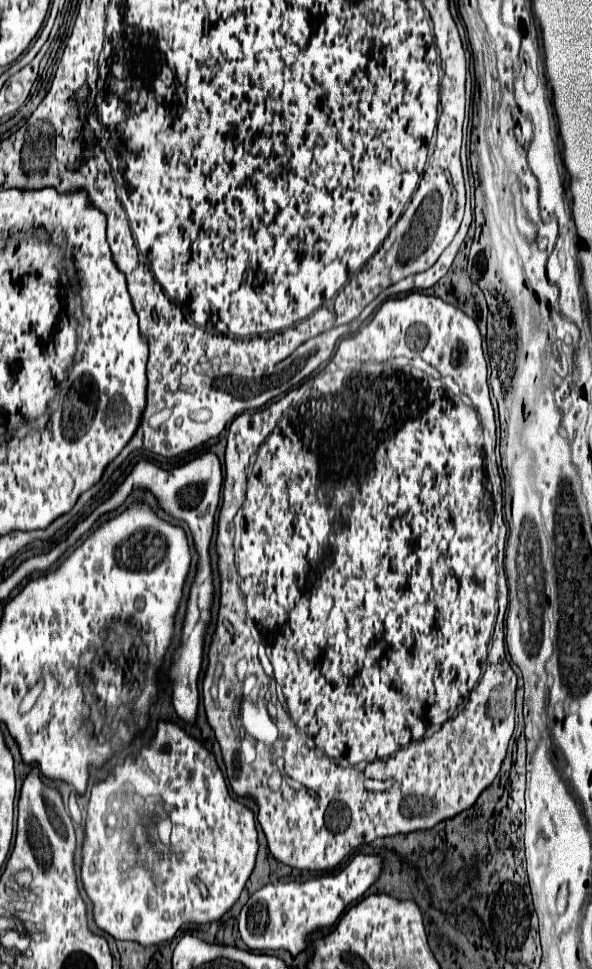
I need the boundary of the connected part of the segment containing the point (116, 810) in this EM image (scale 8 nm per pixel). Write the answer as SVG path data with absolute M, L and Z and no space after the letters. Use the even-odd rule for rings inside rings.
M162 719L162 721L158 721L158 723L156 723L156 733L154 733L154 735L152 735L152 737L150 737L150 741L148 741L148 745L146 745L146 747L144 747L144 749L140 749L140 751L138 751L138 755L128 755L128 757L126 757L126 759L124 759L124 763L122 763L122 765L114 765L114 767L112 767L112 769L110 769L110 773L108 773L108 777L106 777L106 779L102 779L102 781L98 781L98 783L94 783L94 785L92 785L92 791L90 791L90 803L88 803L88 815L86 815L86 823L84 823L84 841L82 841L82 867L80 867L80 879L82 879L82 885L84 885L84 891L86 891L86 897L88 897L88 899L90 899L90 901L92 901L92 913L94 913L94 923L96 923L96 927L98 927L98 929L102 929L102 931L106 931L106 933L110 933L110 935L112 935L112 937L114 937L114 939L116 939L116 941L136 941L136 943L140 943L140 945L144 945L144 947L150 947L150 945L158 945L158 943L164 943L164 941L171 941L171 940L172 940L172 939L174 939L174 938L175 938L175 935L176 935L176 933L178 933L178 929L182 929L182 927L184 927L184 925L186 925L186 923L196 923L196 925L206 925L206 923L212 923L212 921L218 921L218 919L222 919L222 915L224 915L224 913L228 913L228 911L230 911L230 909L232 909L232 905L234 905L234 903L236 903L236 901L238 901L238 897L240 897L240 893L242 893L242 889L244 889L244 885L246 885L246 881L248 881L248 879L250 879L250 875L252 875L252 871L254 871L254 865L256 865L256 855L258 855L258 831L256 831L256 817L254 817L254 811L252 811L252 809L248 809L248 807L246 807L246 805L244 805L244 803L240 803L240 801L236 801L236 799L234 799L234 797L230 797L230 791L228 791L228 785L227 785L227 781L226 781L226 778L225 778L225 777L224 777L224 775L223 775L223 773L222 773L222 771L220 771L220 767L218 767L218 761L216 761L216 757L214 757L214 753L210 753L210 751L208 751L208 749L206 749L206 747L204 747L204 745L202 745L202 741L200 741L200 739L196 739L196 737L192 737L192 735L190 735L190 733L186 733L186 731L184 731L184 729L182 729L182 727L180 727L180 725L178 725L178 723L172 723L172 721L164 721L164 719ZM148 803L158 803L158 805L162 805L162 807L164 807L164 809L166 809L166 813L168 813L168 817L170 817L170 821L172 821L172 853L170 853L170 855L168 855L168 857L166 857L166 861L162 861L162 859L160 859L160 857L156 857L156 855L154 855L154 851L152 851L152 847L150 847L150 845L148 845L148 841L146 841L146 835L144 835L144 829L142 829L142 827L140 827L140 825L138 825L138 821L136 821L136 819L138 819L138 817L136 817L136 813L134 813L134 807L136 807L136 805L138 805L138 807L140 807L140 805L148 805ZM142 859L144 859L144 865L136 865L136 873L132 873L132 867L134 867L134 865L132 865L132 861L142 861Z

